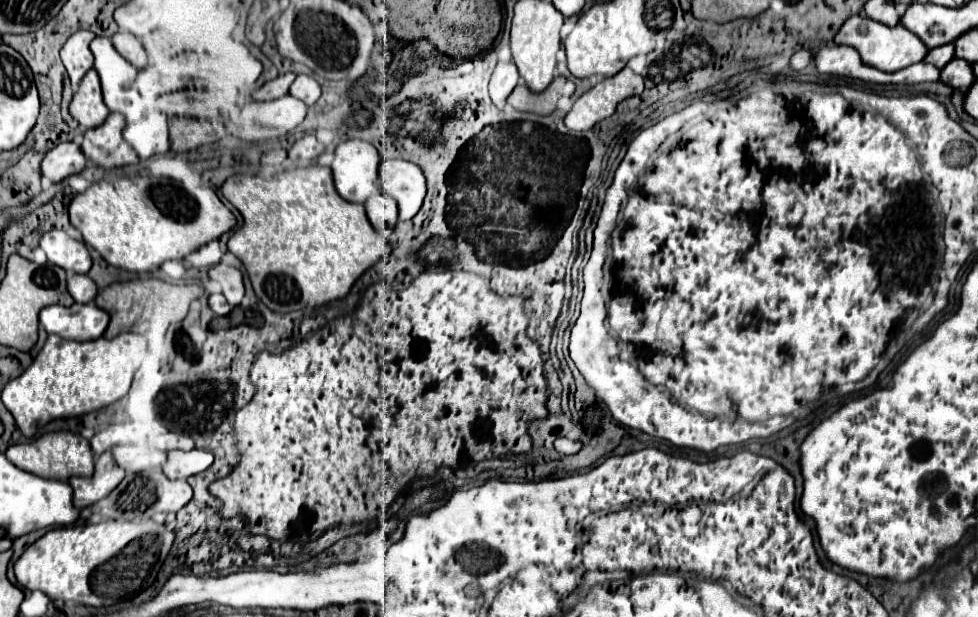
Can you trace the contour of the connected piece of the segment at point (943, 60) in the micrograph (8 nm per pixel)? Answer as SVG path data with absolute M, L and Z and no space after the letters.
M948 43L948 45L942 45L942 47L930 49L928 57L924 61L928 61L928 63L932 63L932 65L936 65L936 67L942 69L952 59L954 59L954 43Z

